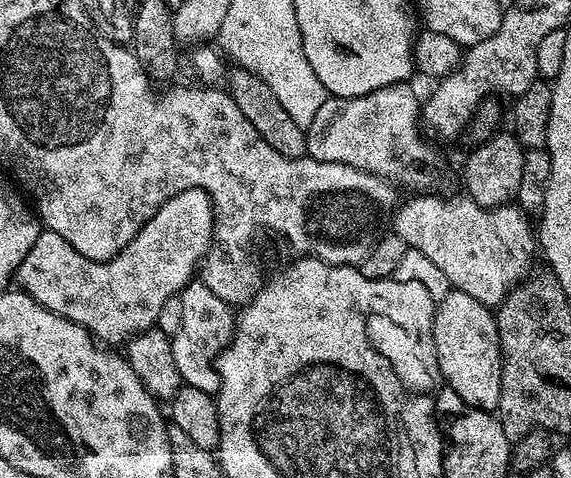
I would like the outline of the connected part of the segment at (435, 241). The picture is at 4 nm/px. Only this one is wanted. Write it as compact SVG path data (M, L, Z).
M423 192L404 201L393 215L393 232L405 240L407 249L423 253L451 281L452 287L485 304L489 308L498 307L507 299L507 294L515 289L524 278L532 273L531 265L537 258L537 230L532 219L518 205L508 204L486 210L472 198L438 198L435 192Z

